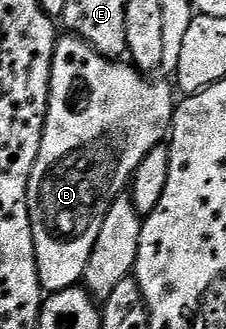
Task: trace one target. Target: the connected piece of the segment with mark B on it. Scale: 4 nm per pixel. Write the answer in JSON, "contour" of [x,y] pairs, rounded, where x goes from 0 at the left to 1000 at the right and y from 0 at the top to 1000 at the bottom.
{"contour":[[[305,100],[279,103],[239,134],[239,170],[230,173],[230,222],[221,225],[221,316],[204,347],[195,404],[177,429],[177,465],[159,477],[159,502],[142,514],[142,538],[124,550],[124,660],[142,684],[142,733],[159,757],[159,805],[177,830],[186,881],[204,891],[279,884],[305,872],[341,872],[367,857],[389,805],[389,781],[407,781],[407,745],[425,745],[425,720],[442,720],[442,684],[460,684],[460,660],[478,635],[527,602],[540,581],[562,578],[566,559],[588,547],[602,514],[637,477],[677,447],[704,444],[739,419],[743,401],[770,371],[770,328],[779,322],[779,277],[765,261],[735,252],[677,252],[677,237],[650,234],[606,204],[558,185],[469,179],[425,149],[407,149],[363,119]]]}

